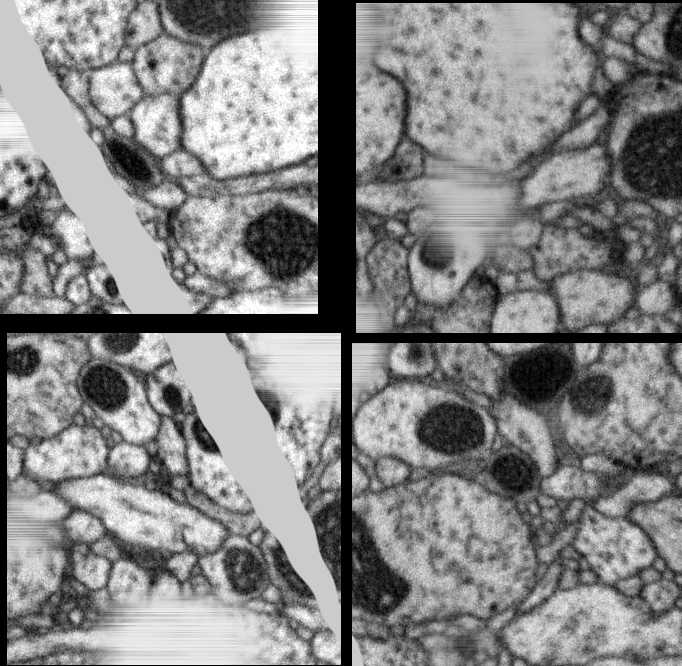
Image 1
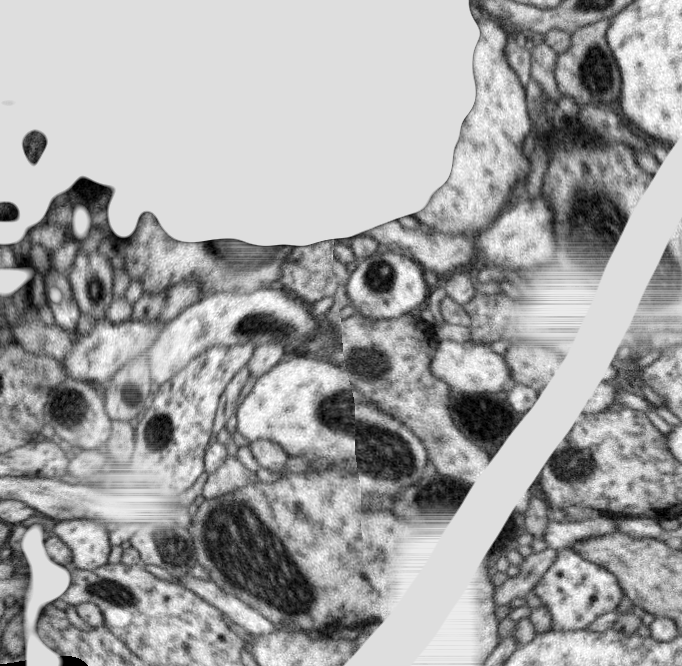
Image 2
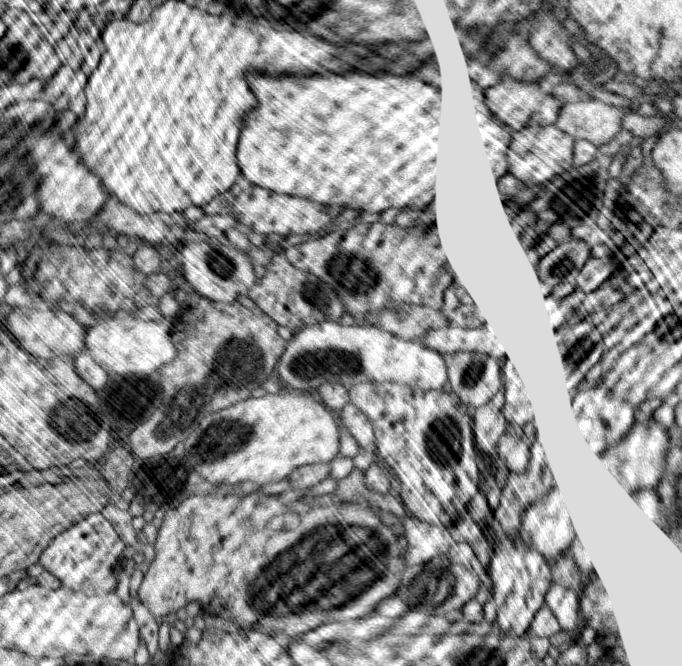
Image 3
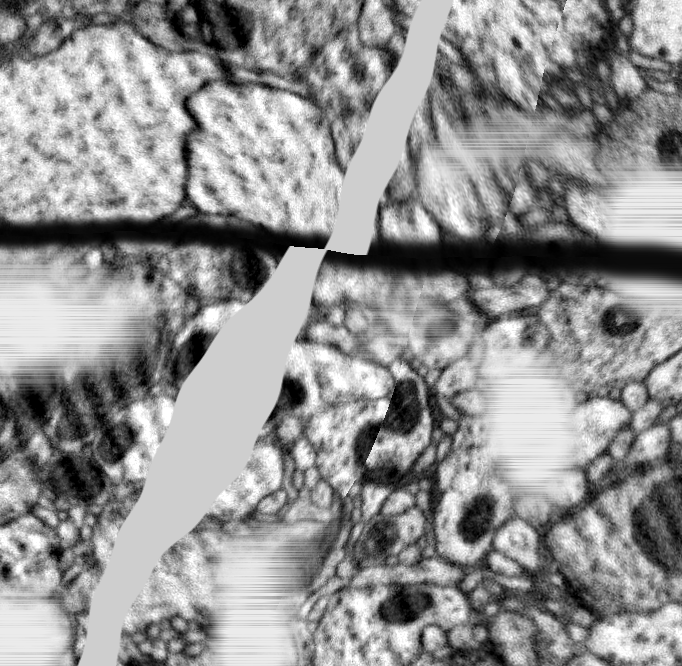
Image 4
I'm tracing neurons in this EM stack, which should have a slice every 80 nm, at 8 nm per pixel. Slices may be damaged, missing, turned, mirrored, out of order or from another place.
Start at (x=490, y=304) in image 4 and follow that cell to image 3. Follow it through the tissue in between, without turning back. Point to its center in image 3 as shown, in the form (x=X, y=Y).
(x=588, y=304)

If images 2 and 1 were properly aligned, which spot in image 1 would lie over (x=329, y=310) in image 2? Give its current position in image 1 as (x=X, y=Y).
(x=412, y=323)

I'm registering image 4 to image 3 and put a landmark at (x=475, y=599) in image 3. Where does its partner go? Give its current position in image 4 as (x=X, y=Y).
(x=414, y=540)

